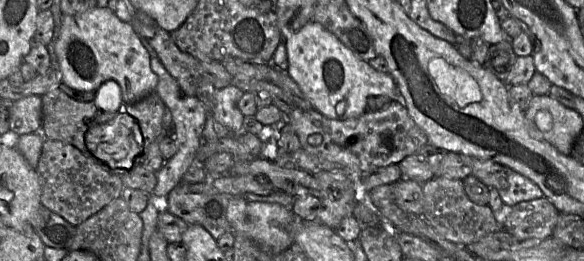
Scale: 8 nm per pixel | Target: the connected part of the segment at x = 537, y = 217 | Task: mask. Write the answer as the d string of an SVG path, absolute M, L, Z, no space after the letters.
M545 197L511 208L503 229L519 240L543 240L553 234L560 212Z

